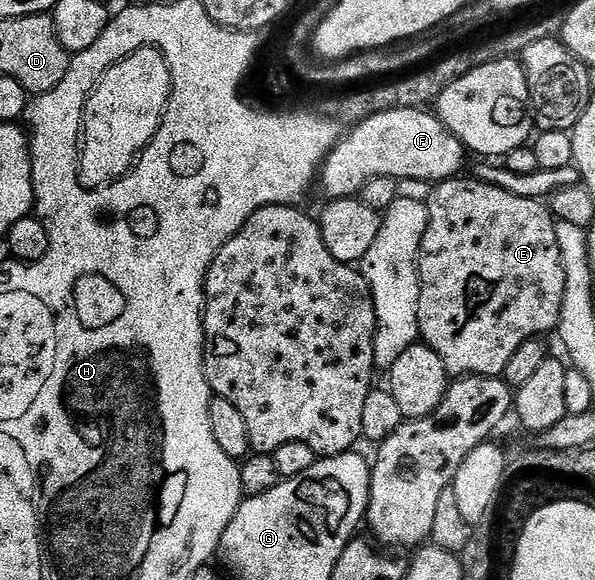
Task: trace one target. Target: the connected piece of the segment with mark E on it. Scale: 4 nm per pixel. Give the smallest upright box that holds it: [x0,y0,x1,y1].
[417,175,565,378]

